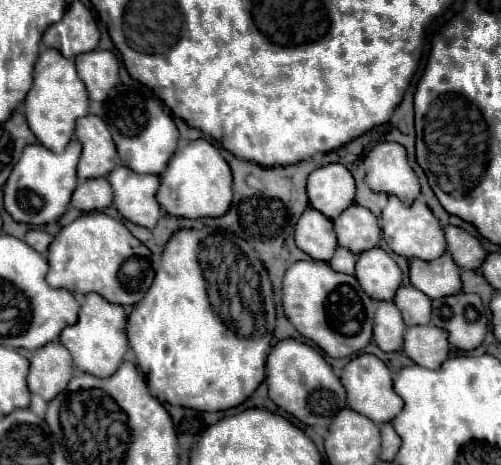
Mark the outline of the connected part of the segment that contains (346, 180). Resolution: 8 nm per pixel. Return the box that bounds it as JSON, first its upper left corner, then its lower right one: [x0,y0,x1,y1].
[307,163,355,217]

